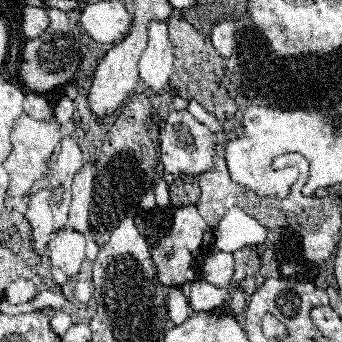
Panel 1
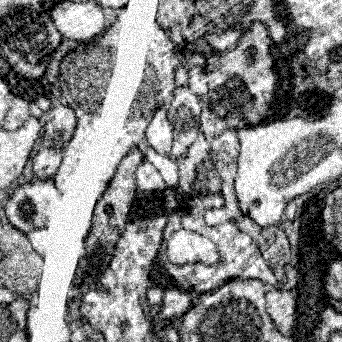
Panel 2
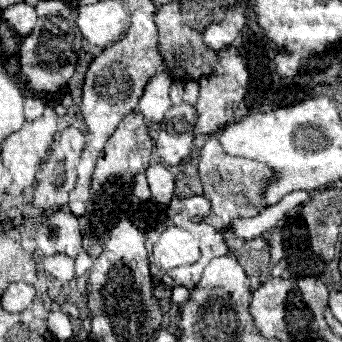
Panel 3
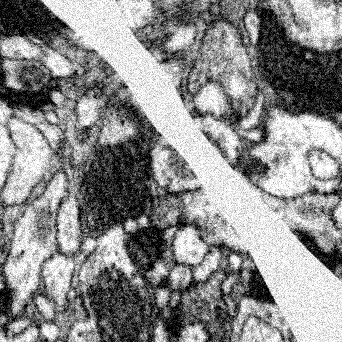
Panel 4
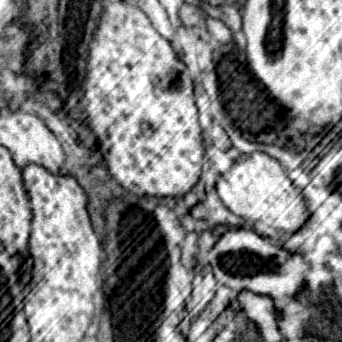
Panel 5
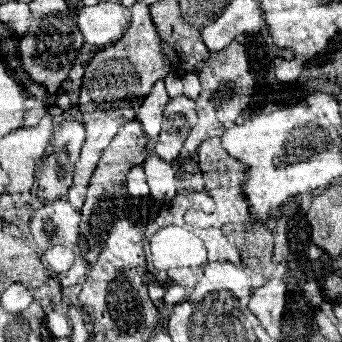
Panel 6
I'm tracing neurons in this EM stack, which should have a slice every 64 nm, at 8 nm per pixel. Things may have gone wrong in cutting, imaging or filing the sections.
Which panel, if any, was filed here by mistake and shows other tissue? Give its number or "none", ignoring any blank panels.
5

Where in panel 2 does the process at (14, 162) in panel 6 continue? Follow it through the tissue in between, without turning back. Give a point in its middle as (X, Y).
(8, 152)

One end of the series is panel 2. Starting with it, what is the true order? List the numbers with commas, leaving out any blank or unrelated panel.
2, 6, 3, 1, 4

